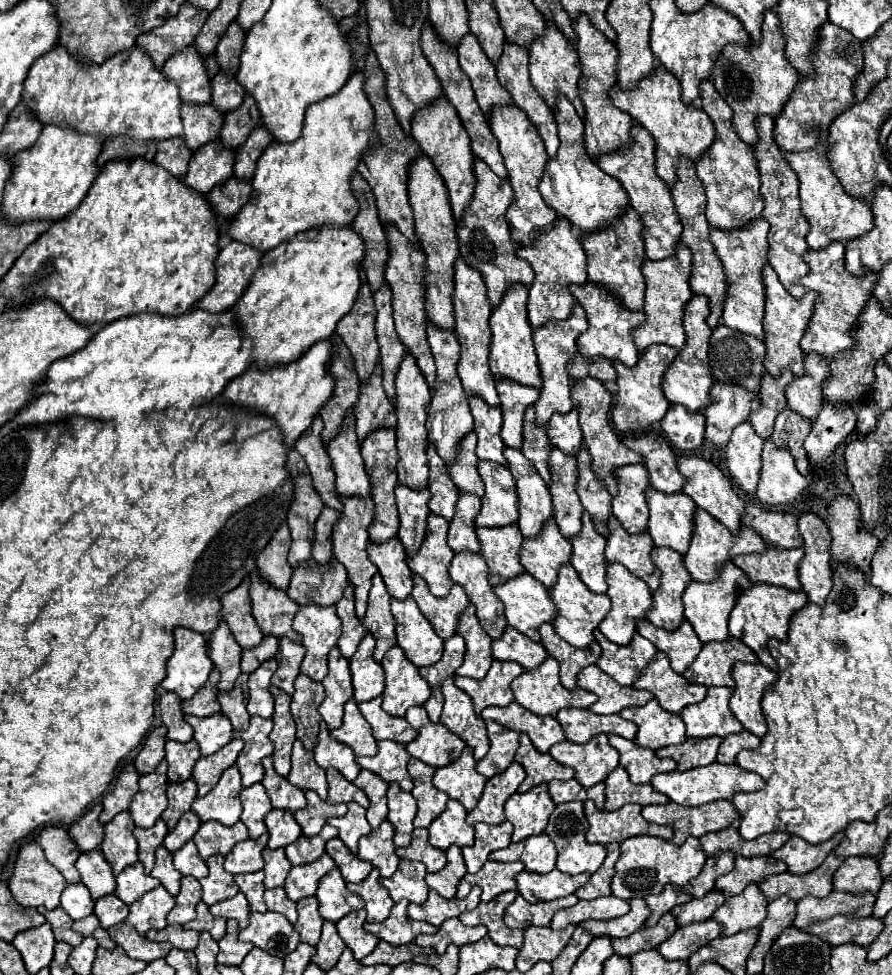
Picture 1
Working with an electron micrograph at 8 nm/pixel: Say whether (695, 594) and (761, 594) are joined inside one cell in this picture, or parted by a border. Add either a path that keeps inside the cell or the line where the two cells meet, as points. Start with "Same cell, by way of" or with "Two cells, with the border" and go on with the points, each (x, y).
Two cells, with the border (730, 637), (728, 622), (731, 611), (735, 608), (740, 594), (751, 589), (752, 584)

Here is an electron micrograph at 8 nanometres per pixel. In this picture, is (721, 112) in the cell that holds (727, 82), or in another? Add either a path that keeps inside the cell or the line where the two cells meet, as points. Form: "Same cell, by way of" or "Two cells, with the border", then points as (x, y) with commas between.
Two cells, with the border (711, 80), (719, 95), (722, 95), (727, 105), (733, 109), (733, 125), (737, 130), (737, 135), (745, 143), (753, 147)

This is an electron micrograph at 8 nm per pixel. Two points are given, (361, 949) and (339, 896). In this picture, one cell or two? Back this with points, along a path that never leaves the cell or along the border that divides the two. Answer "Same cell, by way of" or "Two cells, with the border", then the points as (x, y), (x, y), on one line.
Two cells, with the border (336, 924), (341, 919), (343, 919), (345, 915), (348, 915), (349, 913), (364, 908)

